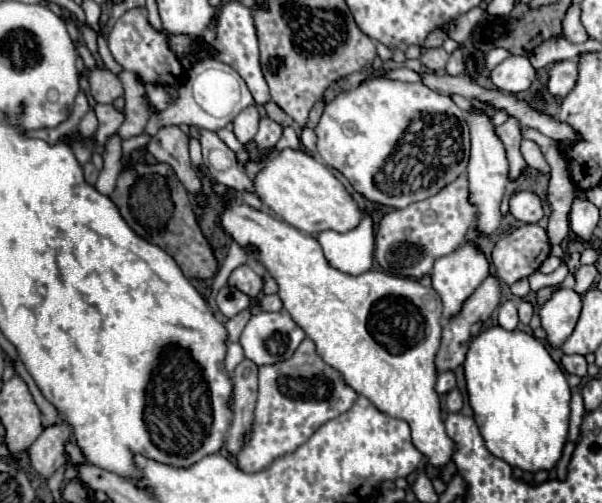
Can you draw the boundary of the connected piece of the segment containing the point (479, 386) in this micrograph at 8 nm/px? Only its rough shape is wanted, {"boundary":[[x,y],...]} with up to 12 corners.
{"boundary":[[491,326],[463,362],[487,450],[551,470],[567,380],[523,330]]}

